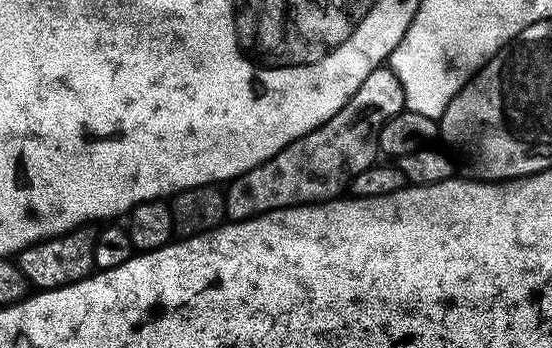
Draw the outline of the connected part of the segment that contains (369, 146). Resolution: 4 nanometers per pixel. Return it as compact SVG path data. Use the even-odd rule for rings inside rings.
M389 67L373 70L337 115L226 186L227 217L231 221L247 221L269 211L338 198L354 177L376 164L380 156L381 127L404 109L403 88L398 75Z

